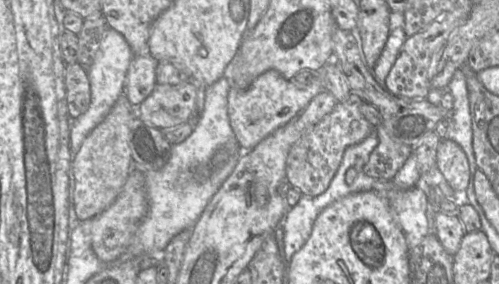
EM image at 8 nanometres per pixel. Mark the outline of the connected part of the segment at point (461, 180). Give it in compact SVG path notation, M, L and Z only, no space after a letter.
M445 138L439 141L436 167L455 192L465 192L469 183L469 164L456 142Z

